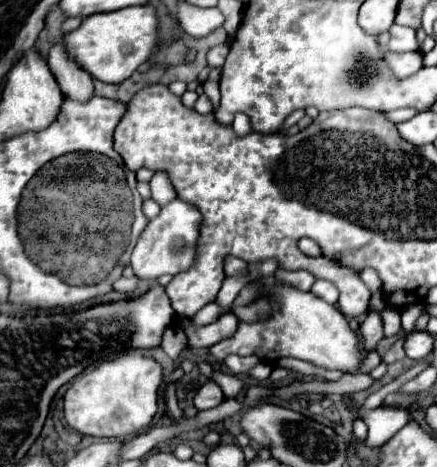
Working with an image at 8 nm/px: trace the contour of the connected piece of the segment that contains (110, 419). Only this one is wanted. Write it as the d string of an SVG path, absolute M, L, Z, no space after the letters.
M140 351L103 361L90 371L76 376L64 395L64 417L72 429L94 437L120 437L132 429L150 425L156 413L158 387L164 381L162 367Z

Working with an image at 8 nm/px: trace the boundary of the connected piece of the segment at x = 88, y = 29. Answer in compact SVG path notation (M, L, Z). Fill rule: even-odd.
M152 5L124 7L110 13L94 13L82 21L82 25L66 35L72 59L84 67L92 77L104 83L122 83L142 63L150 59L158 45L158 15Z

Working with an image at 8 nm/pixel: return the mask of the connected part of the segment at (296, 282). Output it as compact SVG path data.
M282 267L276 271L276 279L282 281L282 283L288 283L292 287L298 287L302 291L310 291L310 287L316 281L316 277L312 273L308 273L308 271L304 271L304 269L288 271L288 269L282 269Z

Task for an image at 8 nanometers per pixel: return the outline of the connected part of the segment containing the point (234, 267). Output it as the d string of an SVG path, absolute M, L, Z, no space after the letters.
M226 257L226 261L224 261L224 271L226 271L228 277L236 275L236 273L242 273L244 267L246 267L246 263L238 257Z

